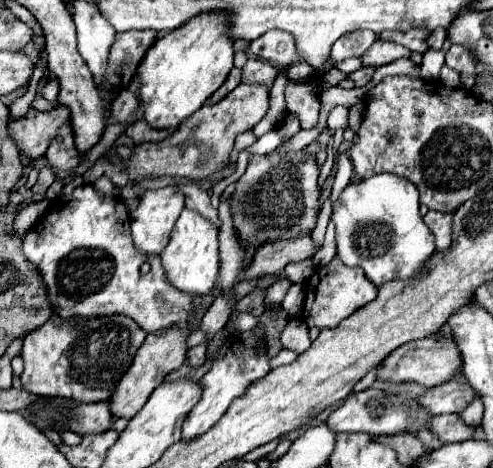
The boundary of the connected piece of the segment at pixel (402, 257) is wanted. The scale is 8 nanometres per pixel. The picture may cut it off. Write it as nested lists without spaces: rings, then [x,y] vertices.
[[[377,174],[369,180],[351,182],[333,208],[333,222],[337,228],[339,258],[347,266],[361,266],[375,286],[389,280],[427,276],[427,262],[435,252],[435,238],[419,214],[419,192],[409,180]]]

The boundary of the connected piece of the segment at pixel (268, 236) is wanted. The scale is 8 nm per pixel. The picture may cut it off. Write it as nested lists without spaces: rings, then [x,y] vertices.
[[[301,152],[253,156],[247,172],[237,180],[237,190],[231,196],[231,210],[237,236],[243,244],[261,246],[277,238],[295,238],[311,232],[317,220],[319,206],[319,170],[315,158],[301,162]]]

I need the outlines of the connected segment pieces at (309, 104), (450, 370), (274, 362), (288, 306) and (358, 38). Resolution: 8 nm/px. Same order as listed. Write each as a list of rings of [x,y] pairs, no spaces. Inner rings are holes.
[[[311,76],[305,82],[289,82],[285,88],[285,100],[287,100],[287,110],[299,116],[301,128],[311,130],[319,124],[319,94],[313,90],[319,86],[317,76]]]
[[[437,334],[437,336],[413,340],[391,352],[381,364],[379,378],[391,382],[419,382],[427,388],[433,388],[437,384],[449,382],[451,378],[457,376],[457,372],[461,372],[461,352],[457,352],[457,342],[453,340],[453,336]]]
[[[282,349],[270,362],[271,369],[293,362],[298,354],[292,350]]]
[[[297,284],[297,286],[291,286],[291,288],[289,288],[289,292],[287,292],[287,296],[283,298],[281,306],[283,306],[283,310],[285,310],[291,318],[297,318],[297,316],[301,314],[301,310],[303,310],[303,300],[305,300],[303,286]]]
[[[367,30],[351,32],[333,44],[331,58],[345,60],[349,56],[361,56],[369,48],[369,44],[373,44],[375,40],[377,40],[377,36],[373,36],[373,32],[367,32]]]

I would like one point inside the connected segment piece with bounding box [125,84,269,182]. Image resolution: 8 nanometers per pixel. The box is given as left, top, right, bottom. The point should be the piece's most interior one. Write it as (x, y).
(200, 147)

